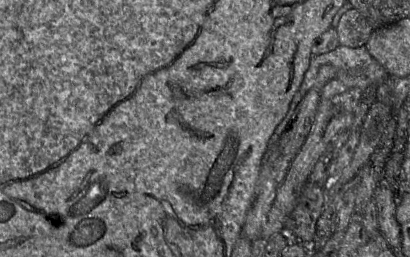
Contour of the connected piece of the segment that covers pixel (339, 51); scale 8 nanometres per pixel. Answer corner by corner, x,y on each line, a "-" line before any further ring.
339,45
334,50
324,54
311,54
310,65
304,75
301,86
293,96
286,115
276,127
273,135
270,137
270,142
277,142
277,140
287,127
291,117
295,112
295,109
301,102
302,98
311,88
314,87
319,69
322,65
332,65
336,68
343,69
337,71
336,79
340,80
347,88
359,88
360,90
362,90
362,92
365,92
370,87
378,87
380,84
385,83
386,79
389,76
385,68
370,55
365,45
357,48

